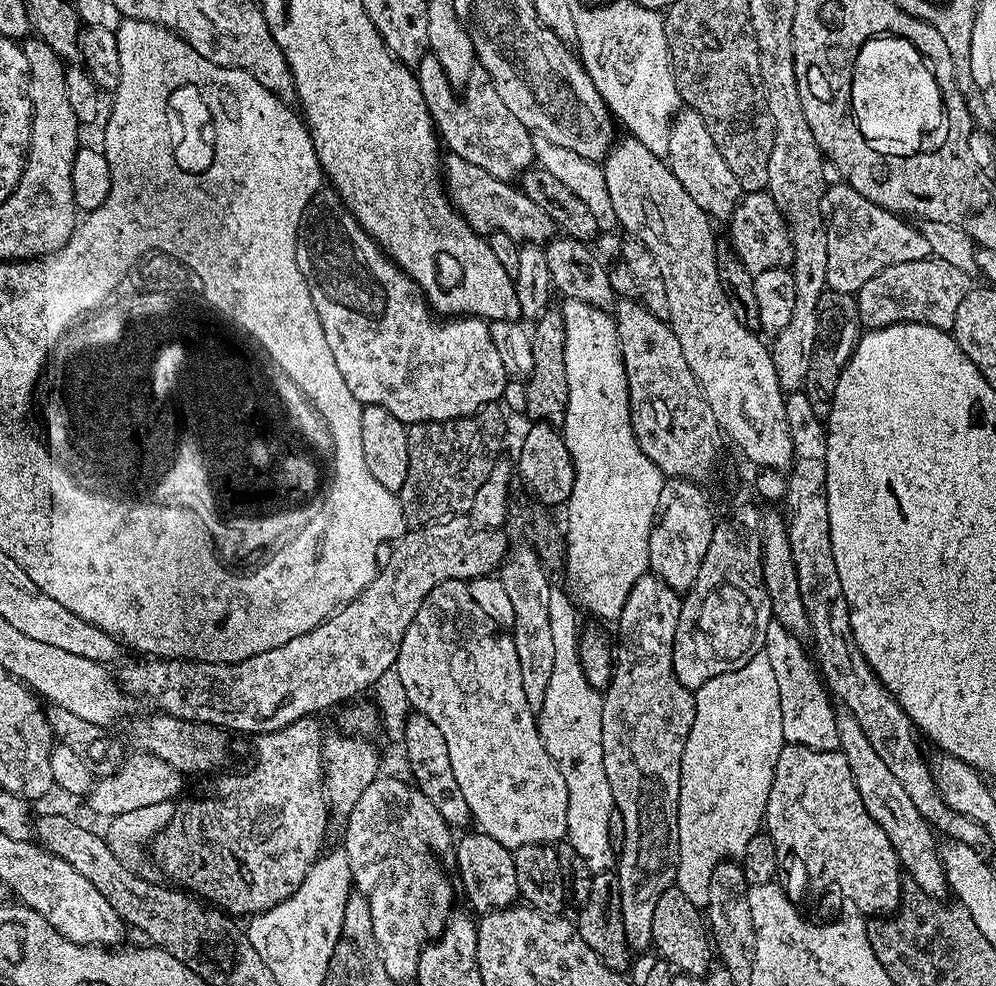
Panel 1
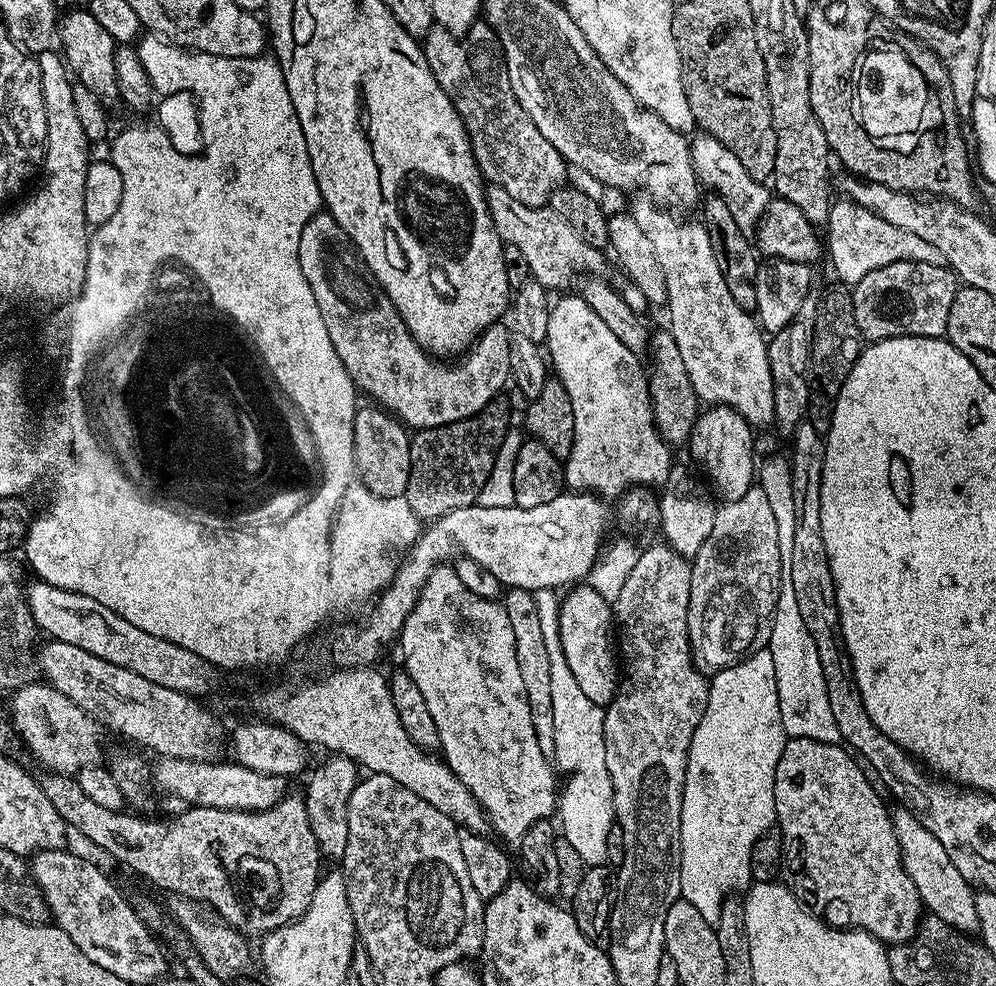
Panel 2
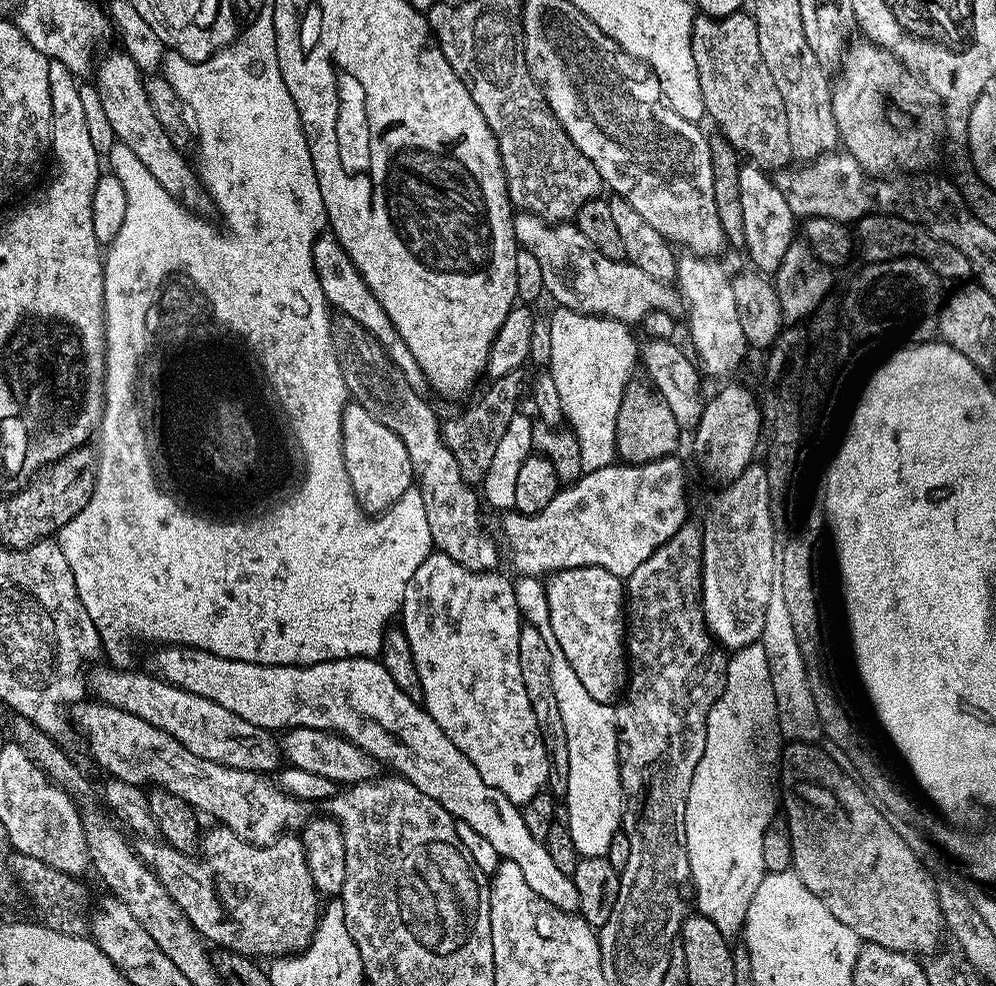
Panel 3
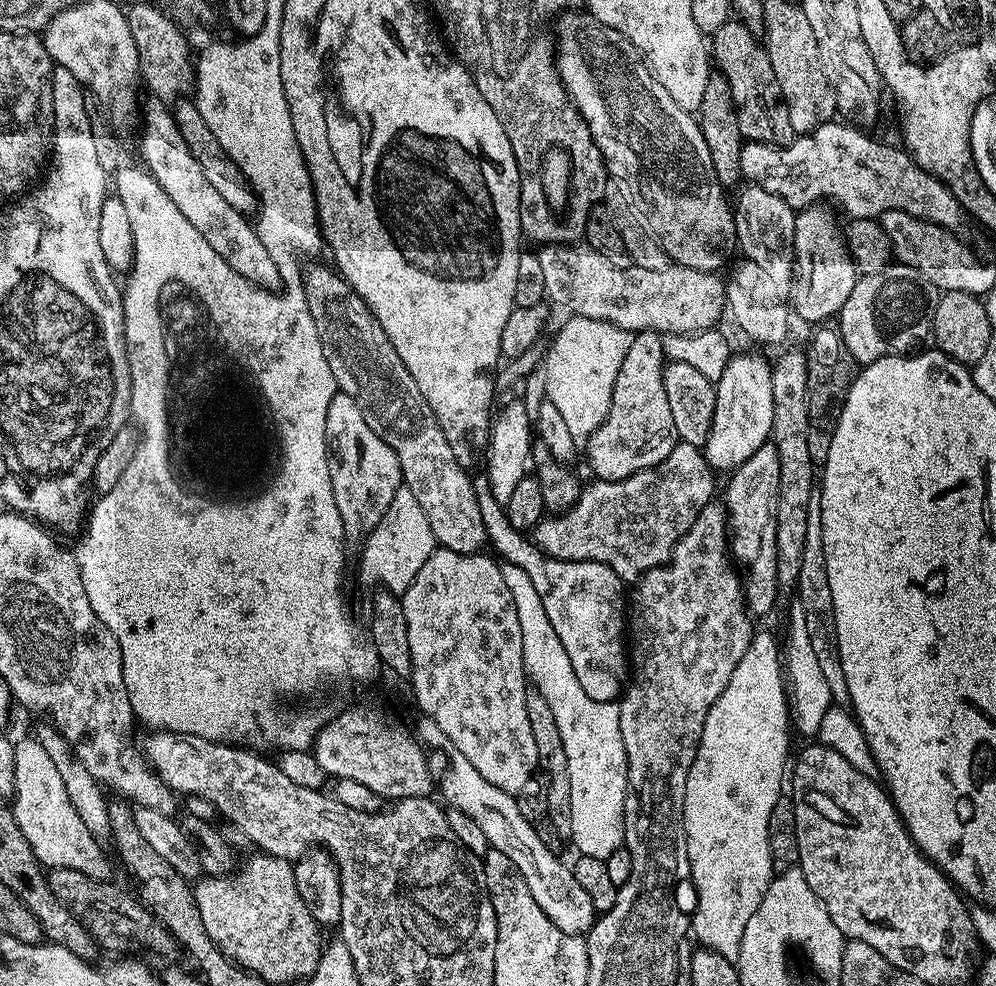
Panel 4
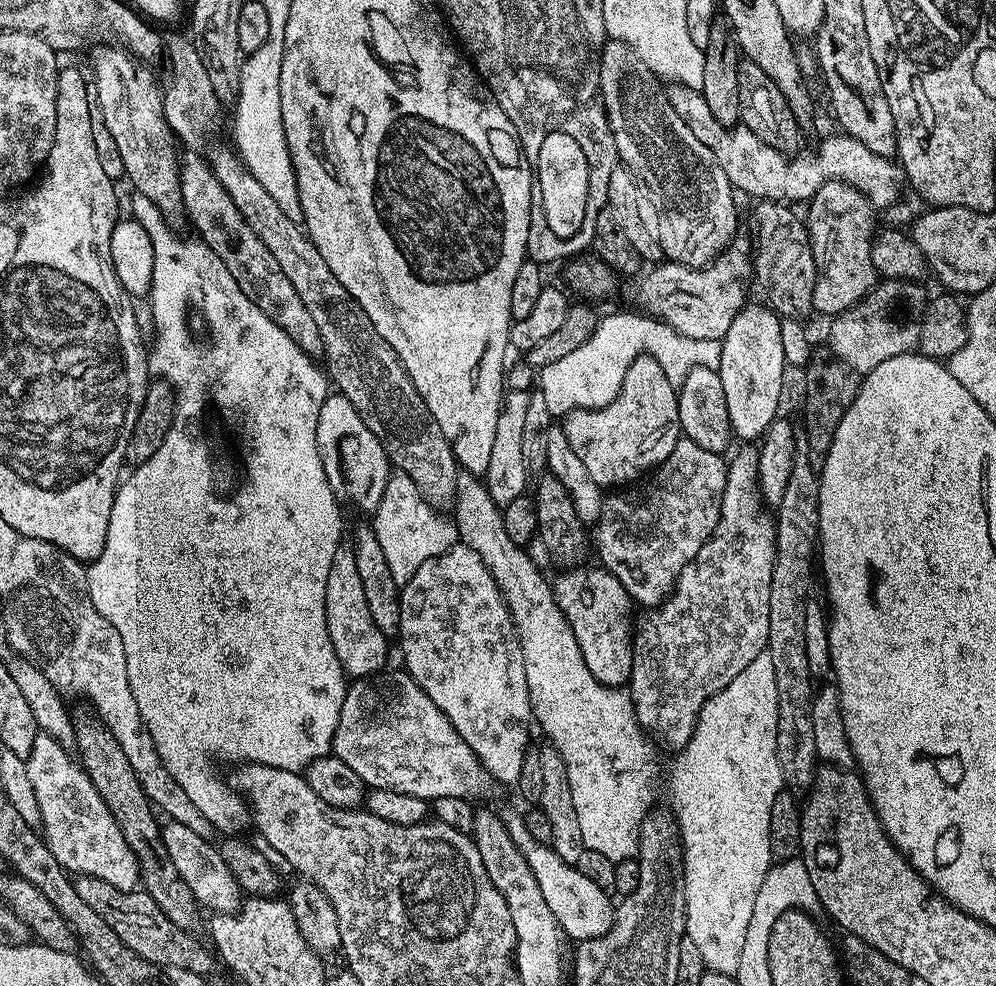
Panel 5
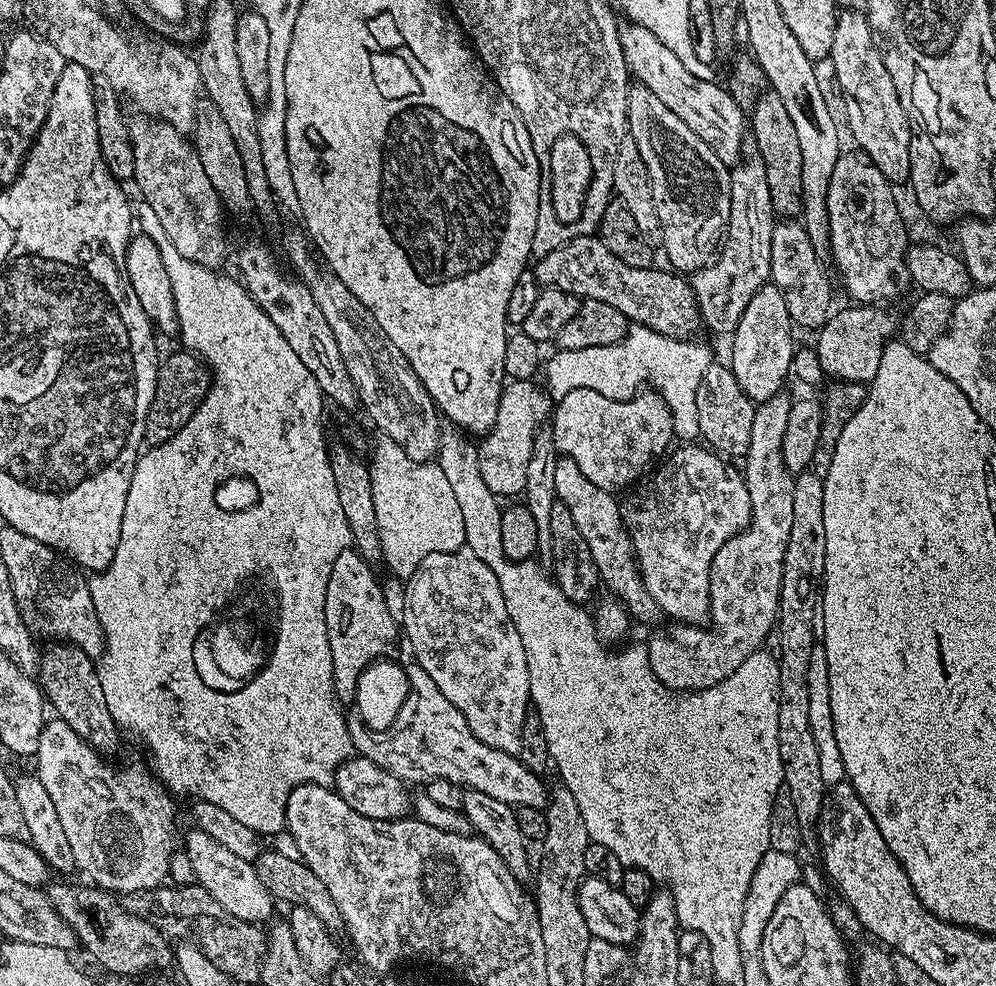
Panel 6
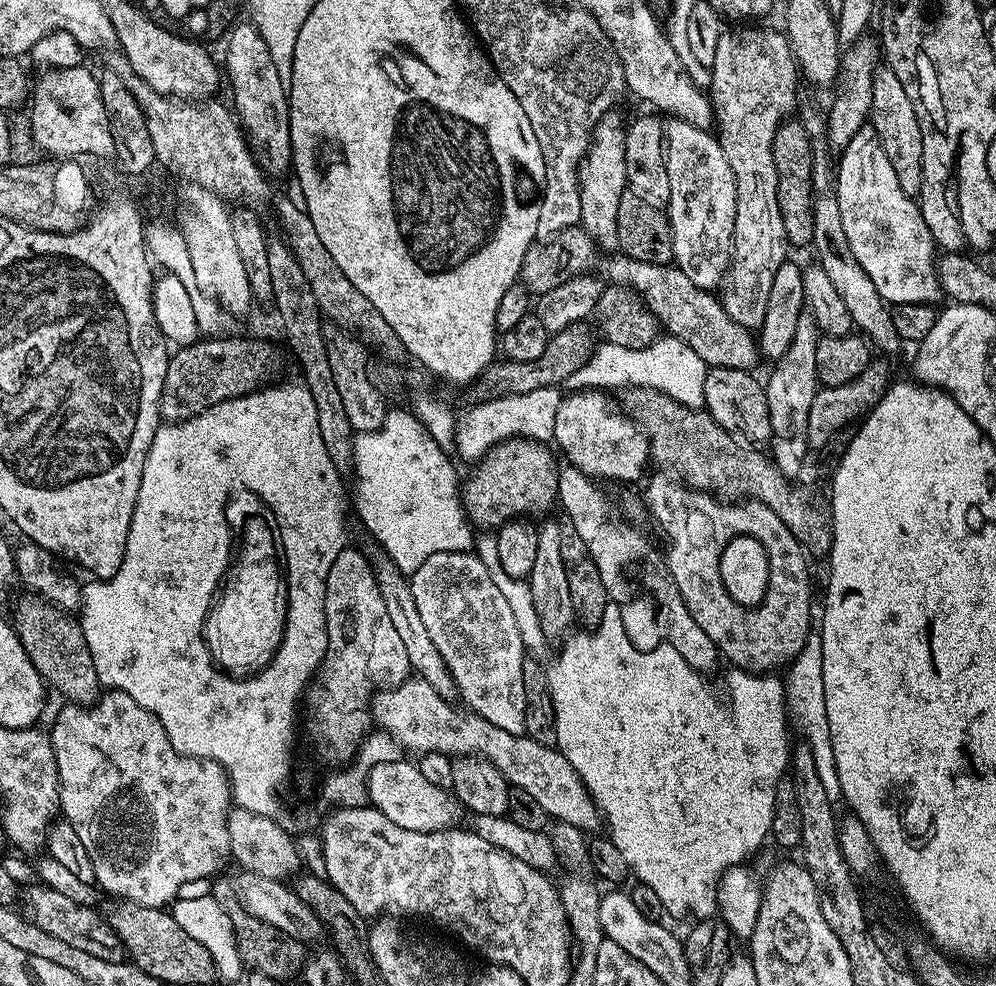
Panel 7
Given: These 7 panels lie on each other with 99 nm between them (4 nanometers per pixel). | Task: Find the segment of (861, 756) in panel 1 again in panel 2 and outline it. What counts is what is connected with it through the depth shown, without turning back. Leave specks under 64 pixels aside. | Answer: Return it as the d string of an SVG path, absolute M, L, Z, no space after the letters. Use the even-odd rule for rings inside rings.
M906 806L891 809L892 825L896 827L896 837L902 854L902 862L906 874L910 874L910 882L920 895L920 903L931 915L942 918L959 932L975 933L980 927L978 910L976 909L976 892L973 885L950 862L950 854L946 854L942 842L922 826L922 822Z

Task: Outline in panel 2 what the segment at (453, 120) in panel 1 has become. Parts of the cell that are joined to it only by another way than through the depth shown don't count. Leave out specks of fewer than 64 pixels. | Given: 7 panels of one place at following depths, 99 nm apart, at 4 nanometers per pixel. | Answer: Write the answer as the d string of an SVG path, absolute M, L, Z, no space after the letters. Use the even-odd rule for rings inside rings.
M433 26L422 37L424 57L438 82L456 103L468 128L472 151L476 154L480 174L485 181L506 190L510 198L526 206L545 207L552 195L565 187L569 179L569 165L519 105L493 33L487 27L480 27L473 27L467 36L457 38L445 28Z

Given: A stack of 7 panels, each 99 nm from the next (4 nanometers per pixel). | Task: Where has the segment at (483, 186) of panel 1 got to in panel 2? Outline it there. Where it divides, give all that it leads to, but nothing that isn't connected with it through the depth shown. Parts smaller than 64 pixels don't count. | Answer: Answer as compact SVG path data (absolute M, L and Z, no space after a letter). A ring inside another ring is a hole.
M495 186L489 187L486 195L490 218L494 222L500 239L505 244L513 244L518 246L518 250L522 250L531 279L536 280L542 287L547 290L564 288L571 282L572 272L600 274L605 271L603 269L605 253L582 242L582 238L574 234L574 229L568 225L566 218L558 218L558 214L553 212L551 207L526 206L510 198L506 190Z

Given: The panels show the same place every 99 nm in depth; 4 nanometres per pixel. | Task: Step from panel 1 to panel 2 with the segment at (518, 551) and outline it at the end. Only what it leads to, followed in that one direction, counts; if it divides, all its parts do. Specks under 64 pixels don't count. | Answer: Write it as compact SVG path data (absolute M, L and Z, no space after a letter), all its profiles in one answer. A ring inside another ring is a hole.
M510 588L503 593L502 603L510 618L510 626L514 629L514 642L518 654L518 671L522 673L522 686L526 686L526 702L530 702L530 718L534 718L534 734L538 734L538 746L542 746L542 754L555 757L554 750L554 702L550 695L550 654L546 650L546 638L542 638L542 625L538 618L538 602L533 593L522 588Z

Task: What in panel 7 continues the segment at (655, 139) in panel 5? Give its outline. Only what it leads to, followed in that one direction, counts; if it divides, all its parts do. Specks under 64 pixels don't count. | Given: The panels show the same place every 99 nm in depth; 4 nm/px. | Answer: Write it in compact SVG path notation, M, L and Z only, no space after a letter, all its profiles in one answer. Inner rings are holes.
M673 119L670 123L665 125L664 138L669 179L666 211L674 246L672 259L694 286L716 290L721 287L732 263L736 217L734 174L719 139L711 131L695 128L683 120Z

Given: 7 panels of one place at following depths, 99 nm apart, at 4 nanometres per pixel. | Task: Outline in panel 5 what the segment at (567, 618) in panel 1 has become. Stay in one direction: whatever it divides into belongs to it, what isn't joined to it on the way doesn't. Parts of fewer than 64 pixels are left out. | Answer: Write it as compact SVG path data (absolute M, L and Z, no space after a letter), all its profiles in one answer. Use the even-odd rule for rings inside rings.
M496 530L496 556L494 552L488 552L488 561L484 565L486 570L490 570L498 590L504 596L512 621L516 624L516 633L520 635L532 715L558 754L562 754L562 762L566 762L570 796L578 814L578 830L582 834L585 849L606 854L606 858L613 862L628 860L631 856L633 859L640 843L640 824L646 815L644 800L652 796L652 771L656 768L653 741L636 721L631 695L619 688L607 688L598 683L590 670L586 670L578 642L562 610L558 610L549 581L544 581L539 566L524 552L527 551L521 545L510 542L510 534L506 534L506 530Z

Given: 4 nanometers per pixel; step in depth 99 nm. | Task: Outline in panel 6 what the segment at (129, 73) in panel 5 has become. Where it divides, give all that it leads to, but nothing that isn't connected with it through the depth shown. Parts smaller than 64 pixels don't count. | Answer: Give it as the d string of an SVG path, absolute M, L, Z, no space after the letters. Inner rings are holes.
M143 114L137 117L137 120L128 120L128 137L134 150L134 184L140 187L140 192L148 203L147 211L158 214L160 229L166 230L165 237L174 242L175 251L182 254L182 258L207 268L219 269L224 260L224 251L228 248L224 241L224 220L220 217L222 205L220 195L214 190L210 178L206 178L206 170L202 170L202 162L195 147L190 143L189 137L187 140L183 136L185 133L174 125Z

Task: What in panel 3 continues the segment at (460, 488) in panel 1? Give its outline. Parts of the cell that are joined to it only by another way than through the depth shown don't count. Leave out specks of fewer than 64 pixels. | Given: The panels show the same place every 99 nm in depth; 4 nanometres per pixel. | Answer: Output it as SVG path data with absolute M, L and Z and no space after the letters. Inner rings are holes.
M523 371L502 374L502 378L492 380L489 388L480 396L477 404L472 404L461 416L453 420L444 420L442 435L444 445L452 451L465 484L476 486L483 481L490 462L494 460L494 450L498 450L498 441L503 431L510 424L510 418L518 415L516 408L520 404L520 383L524 380Z

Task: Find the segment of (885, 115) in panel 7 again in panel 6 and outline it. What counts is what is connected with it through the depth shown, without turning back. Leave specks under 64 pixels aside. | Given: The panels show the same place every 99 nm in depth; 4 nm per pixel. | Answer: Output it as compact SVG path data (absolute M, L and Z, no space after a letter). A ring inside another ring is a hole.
M841 11L834 26L834 46L830 57L832 72L840 80L860 80L852 88L852 105L848 108L848 124L857 142L864 144L863 155L872 161L888 179L889 184L907 185L910 174L910 142L912 127L908 121L905 101L898 98L898 90L884 65L878 41L868 25L863 11Z

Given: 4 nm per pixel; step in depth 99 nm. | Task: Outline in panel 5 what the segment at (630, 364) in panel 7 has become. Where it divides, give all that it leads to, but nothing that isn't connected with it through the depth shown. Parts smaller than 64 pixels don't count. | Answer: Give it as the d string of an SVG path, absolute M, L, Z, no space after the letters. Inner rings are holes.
M634 310L612 312L597 319L596 329L582 346L570 350L566 358L558 358L558 362L539 369L538 389L556 418L580 409L605 407L620 393L627 368L642 354L655 358L670 382L679 386L686 374L698 366L719 369L720 341L686 338L686 334L678 334L668 324Z

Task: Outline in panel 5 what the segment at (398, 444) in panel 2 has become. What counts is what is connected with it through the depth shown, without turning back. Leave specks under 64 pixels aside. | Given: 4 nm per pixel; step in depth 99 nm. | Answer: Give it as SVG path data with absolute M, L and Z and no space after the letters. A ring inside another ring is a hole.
M330 394L318 410L316 431L318 454L322 458L324 479L330 482L332 495L337 501L357 500L360 504L376 505L386 490L390 475L390 461L382 442L362 422L358 410L341 394ZM342 542L338 550L334 550L334 562L330 562L330 574L326 578L326 626L330 630L333 653L338 654L337 661L349 677L364 678L367 672L383 666L390 640L378 630L378 626L374 626L374 618L370 618L370 610L366 610L362 577L358 574L358 562L348 542Z

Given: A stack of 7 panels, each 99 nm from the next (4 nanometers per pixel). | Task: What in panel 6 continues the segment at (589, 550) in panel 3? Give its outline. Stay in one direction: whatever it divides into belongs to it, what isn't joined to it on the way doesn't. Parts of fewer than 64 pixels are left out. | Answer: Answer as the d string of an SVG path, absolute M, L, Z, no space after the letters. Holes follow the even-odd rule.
M688 442L672 457L663 461L664 465L649 478L645 484L637 483L622 500L624 526L632 540L632 551L636 554L636 563L640 565L640 577L644 580L644 589L661 613L673 616L673 621L686 624L703 625L709 619L708 591L710 590L710 566L714 554L722 550L729 538L752 523L752 507L748 491L744 486L741 469L729 462L723 455L717 454L708 446Z

